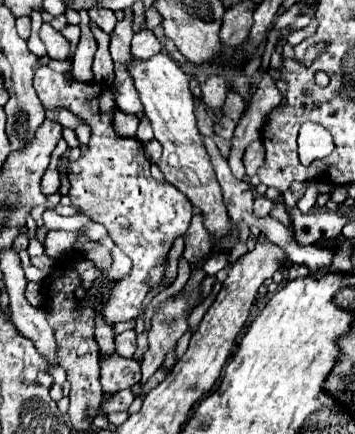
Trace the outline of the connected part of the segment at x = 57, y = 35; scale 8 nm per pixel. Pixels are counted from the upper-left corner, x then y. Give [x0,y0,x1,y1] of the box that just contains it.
[39,24,71,60]

